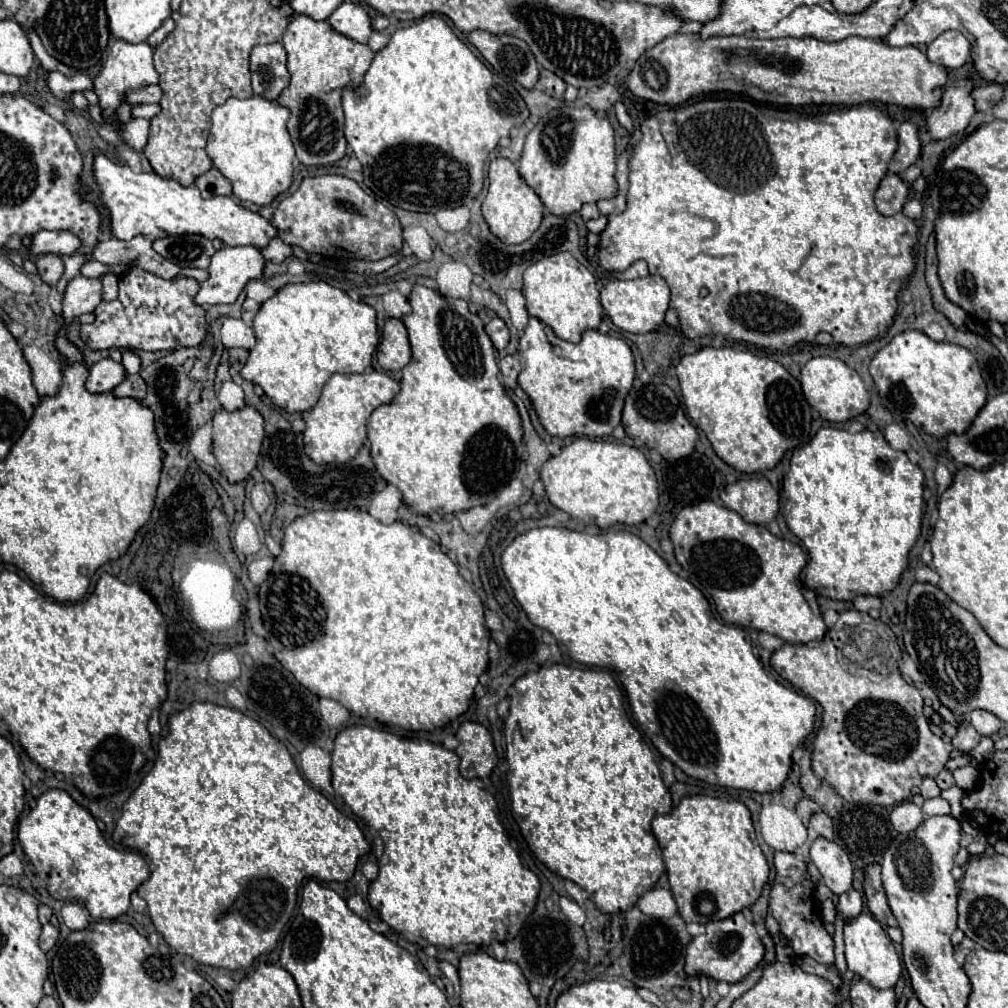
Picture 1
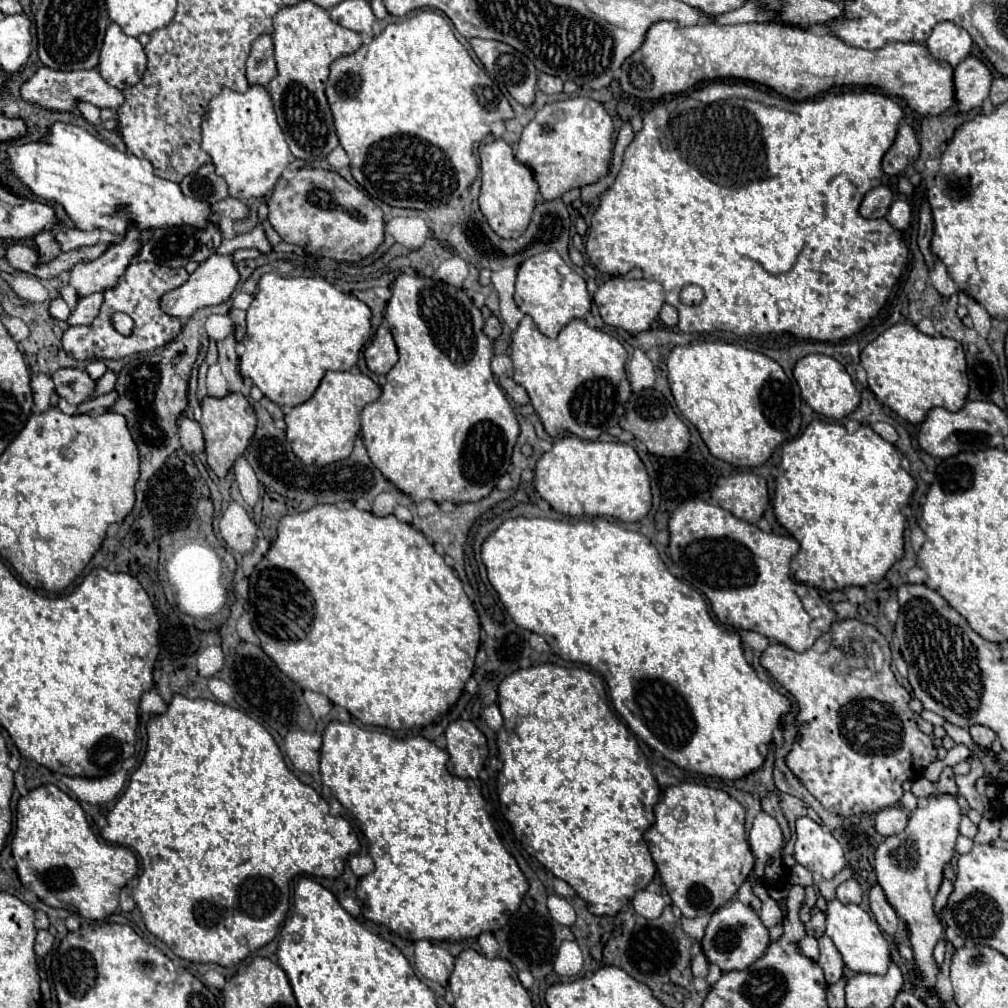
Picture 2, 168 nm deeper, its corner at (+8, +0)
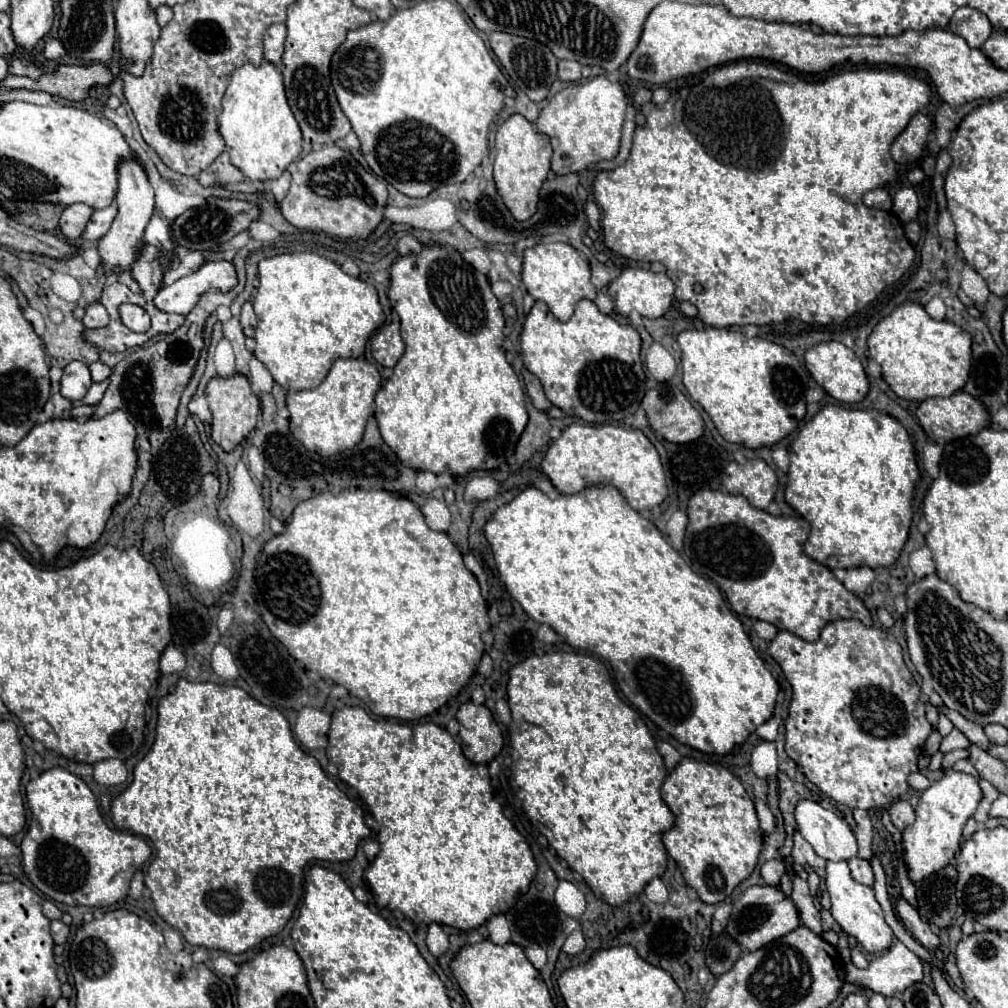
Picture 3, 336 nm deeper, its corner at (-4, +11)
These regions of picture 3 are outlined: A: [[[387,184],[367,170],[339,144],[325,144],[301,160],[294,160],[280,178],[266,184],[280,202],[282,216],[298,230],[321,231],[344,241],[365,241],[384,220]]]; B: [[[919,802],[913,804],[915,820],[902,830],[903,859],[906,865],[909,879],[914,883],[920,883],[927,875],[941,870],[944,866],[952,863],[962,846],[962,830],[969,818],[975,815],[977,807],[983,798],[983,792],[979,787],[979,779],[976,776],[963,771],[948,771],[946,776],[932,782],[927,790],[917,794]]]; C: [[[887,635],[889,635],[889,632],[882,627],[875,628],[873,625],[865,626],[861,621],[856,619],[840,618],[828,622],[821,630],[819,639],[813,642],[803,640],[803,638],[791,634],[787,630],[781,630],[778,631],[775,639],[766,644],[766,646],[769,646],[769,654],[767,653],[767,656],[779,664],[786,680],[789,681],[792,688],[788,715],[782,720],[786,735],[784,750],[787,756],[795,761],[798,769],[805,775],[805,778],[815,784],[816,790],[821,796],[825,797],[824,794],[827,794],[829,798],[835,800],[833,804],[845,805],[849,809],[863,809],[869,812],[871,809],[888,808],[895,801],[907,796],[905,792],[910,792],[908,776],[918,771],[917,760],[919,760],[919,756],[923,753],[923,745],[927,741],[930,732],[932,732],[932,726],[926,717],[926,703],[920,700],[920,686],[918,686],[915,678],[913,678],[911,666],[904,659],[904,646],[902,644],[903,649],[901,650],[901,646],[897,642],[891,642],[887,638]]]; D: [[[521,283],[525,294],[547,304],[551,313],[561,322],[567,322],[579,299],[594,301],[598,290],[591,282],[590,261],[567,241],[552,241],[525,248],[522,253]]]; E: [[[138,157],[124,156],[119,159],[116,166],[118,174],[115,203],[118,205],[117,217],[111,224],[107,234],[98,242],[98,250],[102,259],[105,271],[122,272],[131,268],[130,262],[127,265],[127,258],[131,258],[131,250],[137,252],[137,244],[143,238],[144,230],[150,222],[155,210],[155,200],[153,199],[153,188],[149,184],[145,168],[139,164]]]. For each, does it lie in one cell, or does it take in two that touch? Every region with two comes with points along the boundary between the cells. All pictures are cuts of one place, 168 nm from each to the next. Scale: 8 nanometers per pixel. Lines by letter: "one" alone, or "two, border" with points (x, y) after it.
A: two, border (288, 170), (291, 181), (287, 192), (280, 202)
B: one
C: one
D: one
E: one

